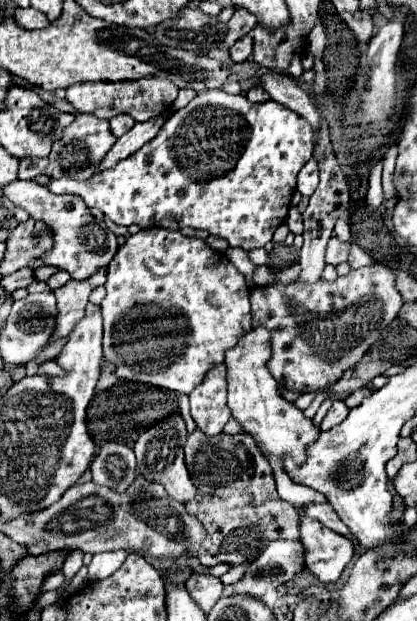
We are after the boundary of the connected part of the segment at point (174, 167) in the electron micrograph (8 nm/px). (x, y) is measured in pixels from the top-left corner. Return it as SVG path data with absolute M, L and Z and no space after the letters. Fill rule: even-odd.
M210 89L198 93L184 109L174 111L152 141L114 169L94 175L88 181L54 179L48 183L48 191L80 195L90 209L98 207L118 225L128 227L136 223L140 229L154 225L164 229L194 227L224 237L230 247L250 251L272 241L274 231L284 223L290 197L296 189L296 175L312 157L312 135L312 127L306 119L276 101L250 103L244 95Z

